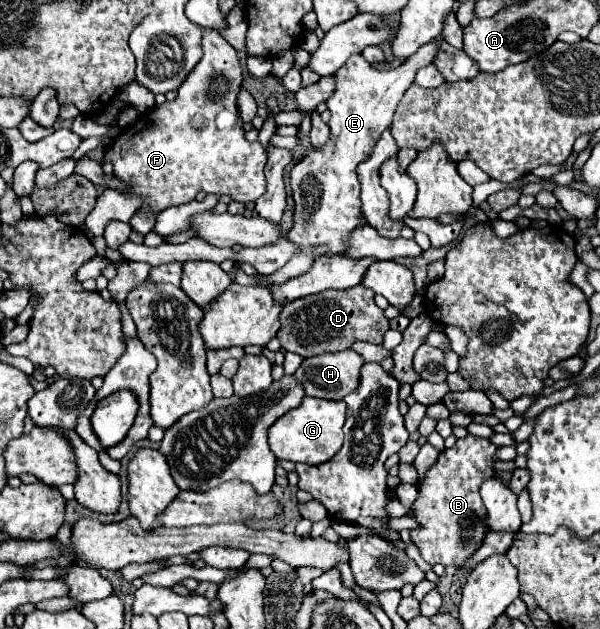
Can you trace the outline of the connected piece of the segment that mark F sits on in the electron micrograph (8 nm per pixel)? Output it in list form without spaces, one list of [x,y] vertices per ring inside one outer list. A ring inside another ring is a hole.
[[[203,30],[201,40],[203,56],[199,64],[189,72],[185,82],[179,86],[179,94],[173,102],[165,102],[155,106],[151,112],[143,114],[133,126],[121,130],[121,134],[113,140],[107,148],[101,164],[113,164],[113,174],[129,186],[123,190],[125,196],[143,196],[141,210],[149,210],[159,214],[171,206],[187,204],[195,200],[199,192],[217,194],[217,196],[231,196],[235,202],[255,202],[265,192],[265,176],[263,168],[267,162],[265,148],[261,142],[249,142],[245,138],[243,120],[237,110],[237,96],[243,84],[243,70],[237,58],[235,48],[217,32],[217,30]]]

